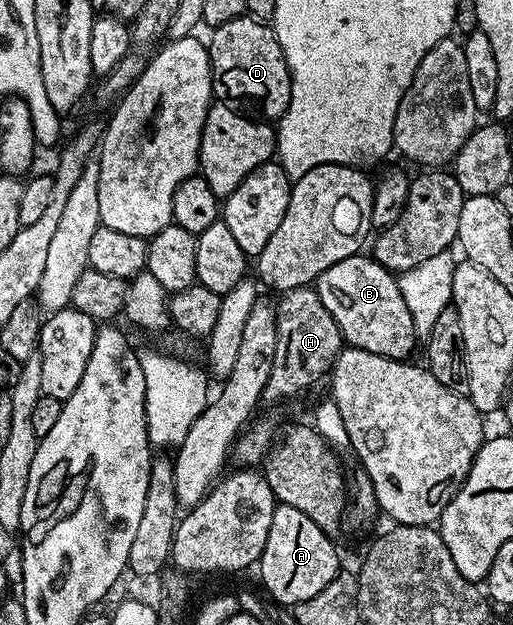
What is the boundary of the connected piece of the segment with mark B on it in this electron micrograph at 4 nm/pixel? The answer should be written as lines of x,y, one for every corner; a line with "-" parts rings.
358,254
351,258
343,258
343,262
335,262
315,281
315,287
319,294
319,302
327,306
327,314
335,318
335,322
341,331
341,339
348,347
367,350
371,354
386,356
392,360
405,360
413,352
413,347
419,343
419,337
415,330
415,322
411,318
411,310
407,310
407,302
403,302
403,294
397,285
398,277
388,272
378,260
369,254

